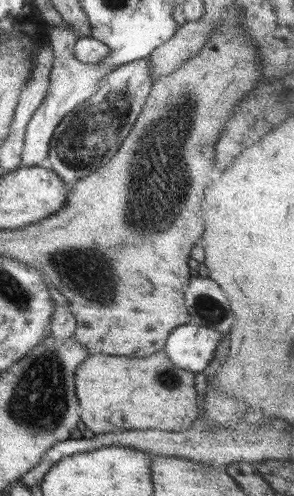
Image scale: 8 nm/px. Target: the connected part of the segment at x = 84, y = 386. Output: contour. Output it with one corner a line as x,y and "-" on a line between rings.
164,351
148,358
102,356
86,358
76,370
80,418
96,435
121,430
178,432
195,427
198,405
195,375
170,364

